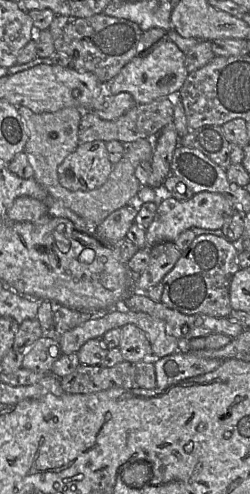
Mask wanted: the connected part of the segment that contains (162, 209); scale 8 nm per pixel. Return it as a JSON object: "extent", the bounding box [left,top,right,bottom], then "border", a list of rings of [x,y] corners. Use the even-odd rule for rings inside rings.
{"extent":[145,192,234,248],"border":[[[201,192],[185,201],[176,200],[171,195],[164,195],[164,198],[157,205],[157,212],[154,220],[145,230],[146,248],[151,248],[161,242],[174,242],[181,233],[193,227],[222,230],[233,211],[234,208],[231,202],[223,195],[217,193]]]}

